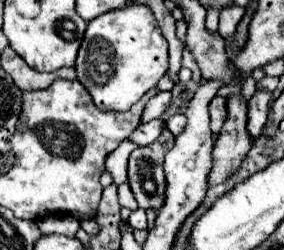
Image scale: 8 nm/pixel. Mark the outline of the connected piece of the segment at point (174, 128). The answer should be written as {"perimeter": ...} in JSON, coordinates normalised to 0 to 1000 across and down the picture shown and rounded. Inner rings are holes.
{"perimeter":[[[613,460],[585,484],[585,508],[613,548],[627,548],[648,524],[648,500],[655,500],[655,460]]]}

